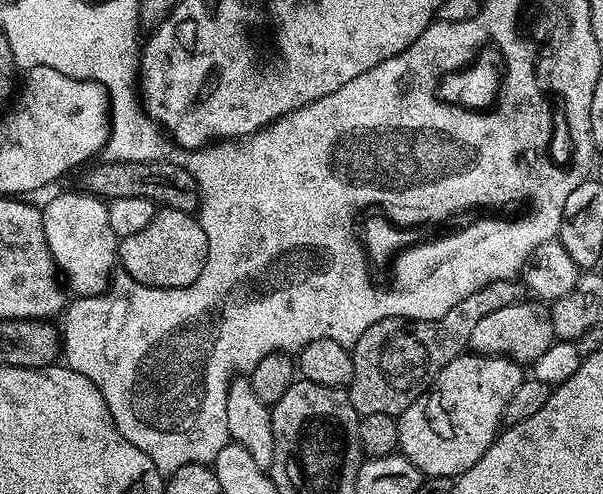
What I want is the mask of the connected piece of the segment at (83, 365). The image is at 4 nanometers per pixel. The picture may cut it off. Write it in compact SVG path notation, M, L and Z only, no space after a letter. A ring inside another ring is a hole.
M496 54L496 86L492 90L492 98L486 104L464 104L458 100L448 100L442 94L442 76L452 76L452 72L440 72L440 68L432 68L431 58L386 58L366 70L366 74L350 78L350 82L334 90L334 94L326 94L306 106L287 112L279 120L263 125L251 136L228 138L223 142L197 147L195 150L180 150L174 160L193 176L193 182L199 192L198 219L208 238L208 254L198 278L185 288L153 288L140 284L130 275L120 274L100 296L81 296L73 299L73 304L71 301L67 305L62 316L63 363L78 374L90 378L90 382L98 386L102 398L106 398L106 406L122 438L126 438L126 442L134 442L134 446L138 446L138 450L142 450L142 454L146 454L146 458L154 462L160 473L171 474L187 464L211 465L215 461L218 450L222 450L222 446L230 442L226 426L228 385L232 383L234 374L251 373L252 367L262 358L266 358L266 354L296 354L318 338L330 338L339 344L351 346L358 342L358 338L362 338L365 330L374 326L374 322L382 322L395 316L401 316L404 320L442 318L446 310L458 306L462 298L474 294L492 280L519 277L532 251L559 233L560 229L556 227L556 212L544 212L544 216L552 216L552 220L544 220L544 216L536 220L536 216L527 213L531 210L532 201L536 200L536 196L530 196L528 192L532 192L536 184L545 184L547 178L554 176L557 168L548 157L548 143L552 140L552 108L548 105L549 97L537 83L534 58L527 54ZM370 218L384 220L388 226L400 232L414 232L418 230L418 220L426 220L426 226L422 230L426 234L416 238L414 250L402 258L402 262L406 264L400 264L398 286L390 290L390 294L388 270L380 266L380 260L372 256L368 246L366 228Z

